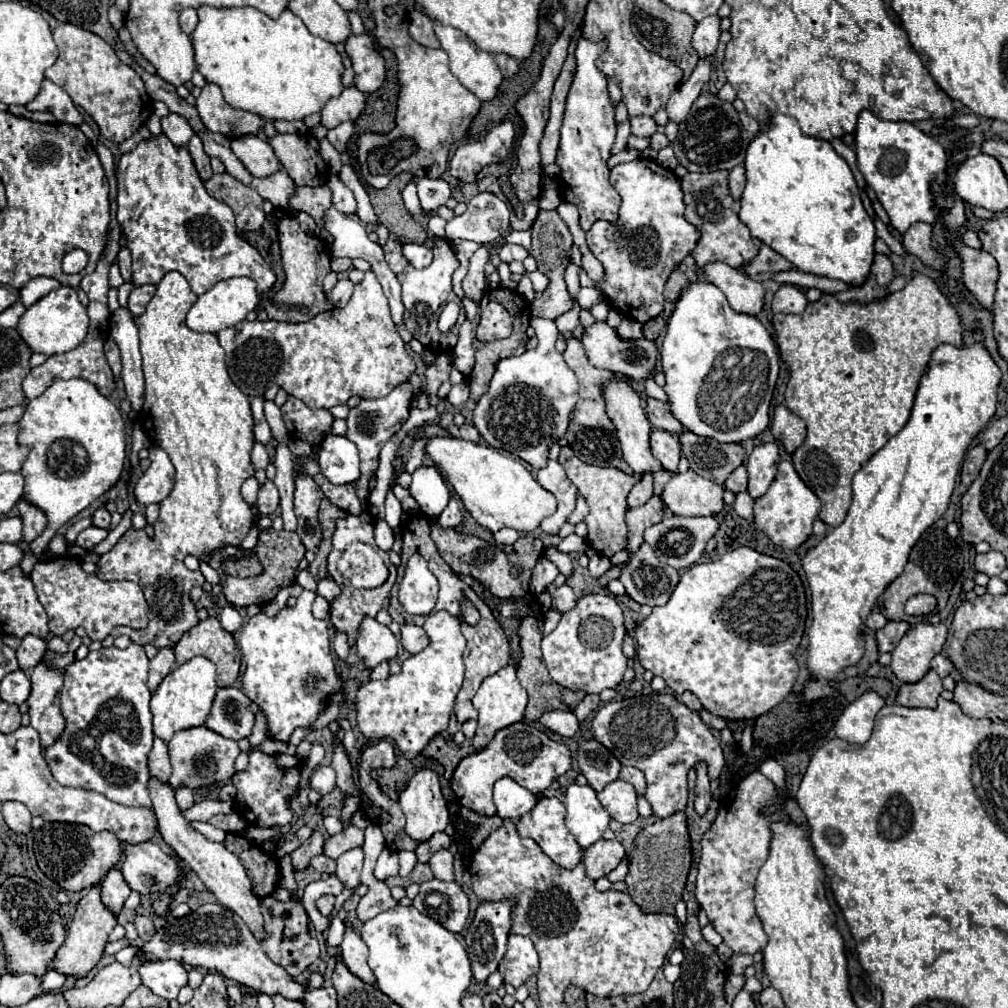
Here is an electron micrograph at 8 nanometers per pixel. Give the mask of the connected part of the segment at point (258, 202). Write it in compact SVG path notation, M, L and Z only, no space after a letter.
M229 173L213 175L209 181L205 181L205 189L211 197L227 203L233 209L239 231L255 231L263 225L263 199L239 179L231 177Z

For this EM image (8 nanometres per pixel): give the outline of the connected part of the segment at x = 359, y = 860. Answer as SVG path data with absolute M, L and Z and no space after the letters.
M353 849L353 851L343 853L337 859L335 875L341 879L345 889L355 889L359 885L361 867L363 867L363 851L361 849Z

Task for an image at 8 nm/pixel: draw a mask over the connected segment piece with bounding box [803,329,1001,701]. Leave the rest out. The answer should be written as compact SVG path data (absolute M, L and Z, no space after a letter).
M981 329L971 333L973 345L939 345L931 353L925 377L919 379L919 389L915 395L915 405L905 427L893 435L853 477L853 503L845 521L833 527L817 547L809 549L803 557L803 569L811 587L813 603L813 625L809 629L809 653L807 665L811 671L811 681L805 685L805 701L815 701L827 697L835 691L835 677L849 665L857 665L863 657L863 637L861 629L871 613L877 597L887 589L887 585L903 573L911 547L917 543L921 533L929 529L949 505L949 497L955 487L955 479L967 447L975 435L987 425L997 409L997 387L1001 381L1001 371L991 359L985 347L985 335Z

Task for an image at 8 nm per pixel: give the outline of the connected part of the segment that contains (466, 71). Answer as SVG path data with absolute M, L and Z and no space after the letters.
M435 23L435 35L439 37L441 41L441 49L449 55L449 67L451 67L451 73L459 79L461 85L465 85L473 95L477 95L481 101L489 101L495 97L497 93L497 87L501 85L503 77L501 77L501 71L499 67L495 65L491 53L487 51L481 51L475 47L475 43L461 31L453 29L453 27L445 27L441 23Z

